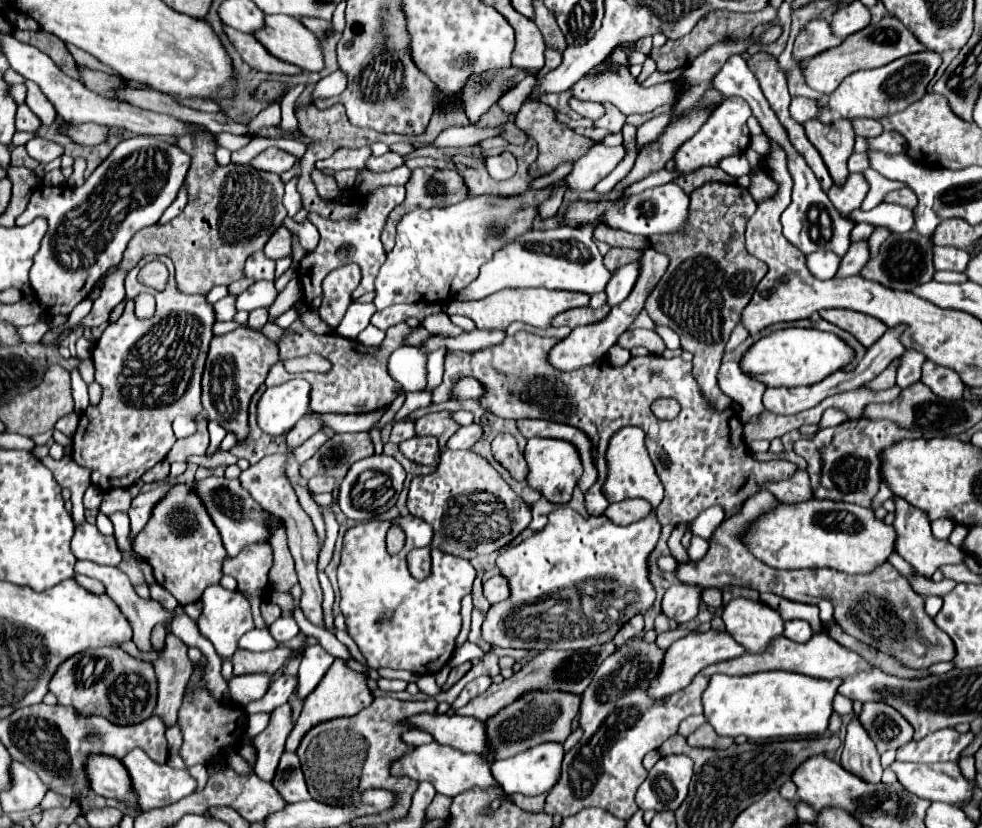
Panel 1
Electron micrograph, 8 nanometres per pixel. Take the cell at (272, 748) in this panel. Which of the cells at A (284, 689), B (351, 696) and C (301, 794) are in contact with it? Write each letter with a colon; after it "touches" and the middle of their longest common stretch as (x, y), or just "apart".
A: touches (277, 706)
B: touches (287, 738)
C: touches (277, 766)

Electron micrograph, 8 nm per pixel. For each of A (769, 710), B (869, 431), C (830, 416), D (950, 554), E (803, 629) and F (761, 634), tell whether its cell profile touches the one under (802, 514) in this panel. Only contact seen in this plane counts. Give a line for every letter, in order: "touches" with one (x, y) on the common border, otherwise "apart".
A: apart
B: touches (842, 501)
C: apart
D: touches (896, 538)
E: apart
F: apart

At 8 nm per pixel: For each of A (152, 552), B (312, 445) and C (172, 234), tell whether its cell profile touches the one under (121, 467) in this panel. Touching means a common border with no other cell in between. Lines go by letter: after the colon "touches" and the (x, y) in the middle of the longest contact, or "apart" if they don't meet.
A: apart
B: apart
C: touches (172, 268)

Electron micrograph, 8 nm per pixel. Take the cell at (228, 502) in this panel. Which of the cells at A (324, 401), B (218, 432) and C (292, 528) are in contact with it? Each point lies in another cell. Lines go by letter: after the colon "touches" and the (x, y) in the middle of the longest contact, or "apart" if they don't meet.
A: apart
B: apart
C: touches (253, 497)

